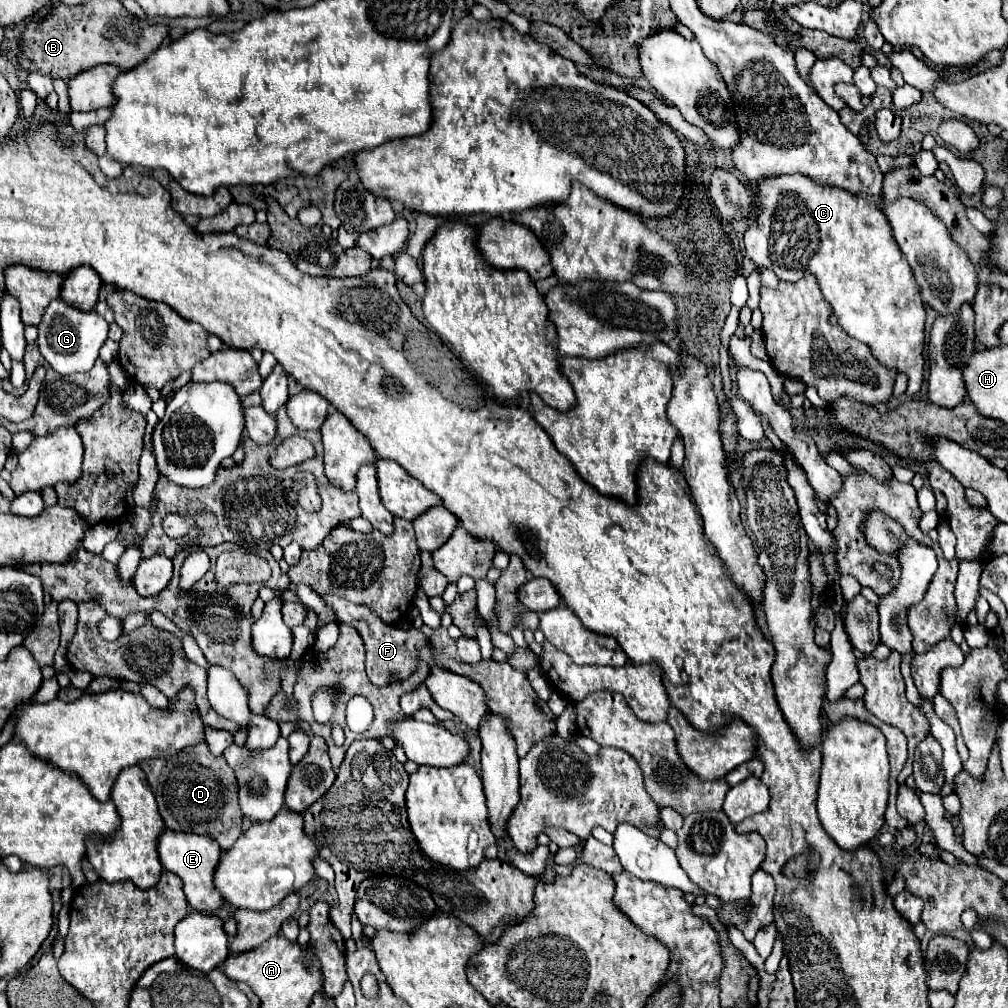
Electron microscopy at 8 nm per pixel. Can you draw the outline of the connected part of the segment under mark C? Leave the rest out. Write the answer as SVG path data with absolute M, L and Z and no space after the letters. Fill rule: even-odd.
M801 174L759 180L759 202L763 204L759 216L749 222L745 232L747 256L759 268L771 268L779 280L795 282L801 274L815 274L825 300L831 304L837 324L855 340L867 344L871 354L889 370L907 374L907 394L913 396L921 390L925 358L925 306L913 278L913 272L893 240L891 226L883 216L879 202L871 196L857 198L841 188L821 186Z

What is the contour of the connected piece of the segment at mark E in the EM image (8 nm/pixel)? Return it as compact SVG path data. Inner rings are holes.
M165 830L159 836L159 858L165 870L177 874L183 880L183 890L187 896L187 902L197 910L205 914L213 914L223 906L223 896L217 892L213 884L213 874L217 870L219 858L223 850L219 844L209 836L197 836L197 834L181 834L173 830Z

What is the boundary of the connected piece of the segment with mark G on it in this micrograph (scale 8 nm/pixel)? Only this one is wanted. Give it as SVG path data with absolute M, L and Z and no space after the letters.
M53 300L39 324L39 350L51 368L59 374L77 374L89 372L99 358L99 350L107 340L109 324L97 312L83 312L73 306L67 306L63 300Z

